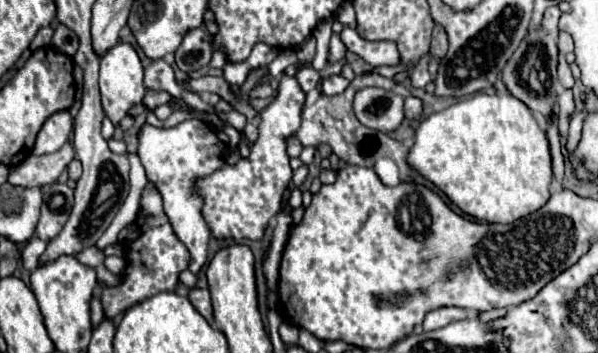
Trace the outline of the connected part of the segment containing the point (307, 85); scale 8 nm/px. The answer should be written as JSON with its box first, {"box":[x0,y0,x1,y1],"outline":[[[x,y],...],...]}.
{"box":[296,68,320,90],"outline":[[[300,68],[300,72],[296,74],[296,80],[304,90],[312,90],[320,84],[320,72],[314,68]]]}

